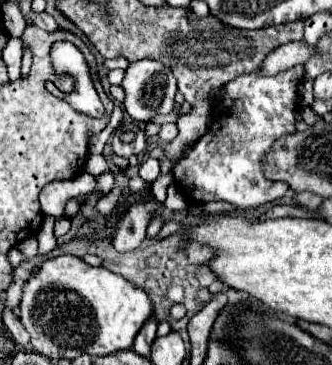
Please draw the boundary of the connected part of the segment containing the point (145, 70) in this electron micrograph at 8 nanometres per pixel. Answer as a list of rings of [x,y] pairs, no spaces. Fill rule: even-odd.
[[[150,59],[130,63],[126,67],[126,75],[124,75],[124,81],[120,87],[126,93],[126,99],[124,99],[126,113],[138,123],[148,123],[156,115],[170,113],[174,107],[174,95],[178,91],[172,71],[168,71],[168,67],[164,67],[162,63],[156,63]]]

